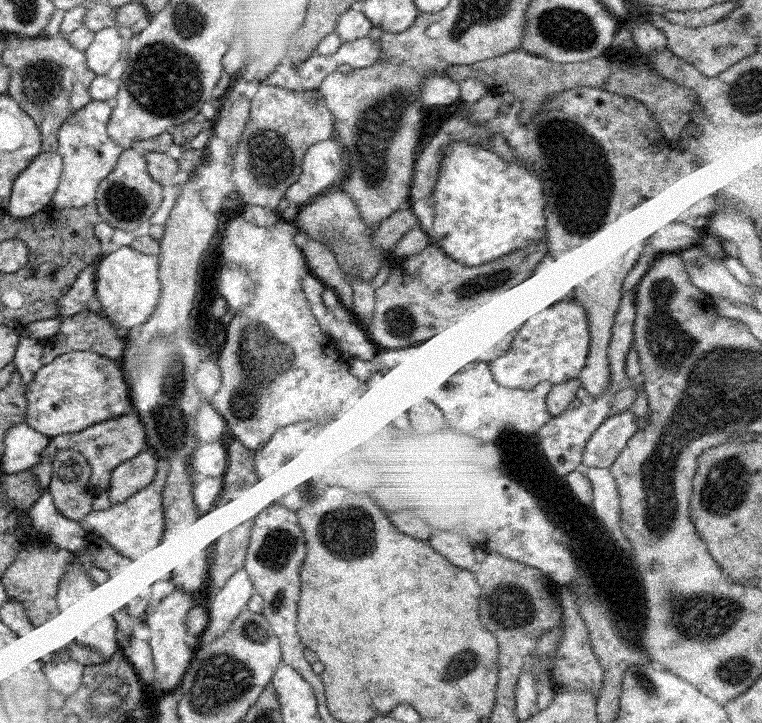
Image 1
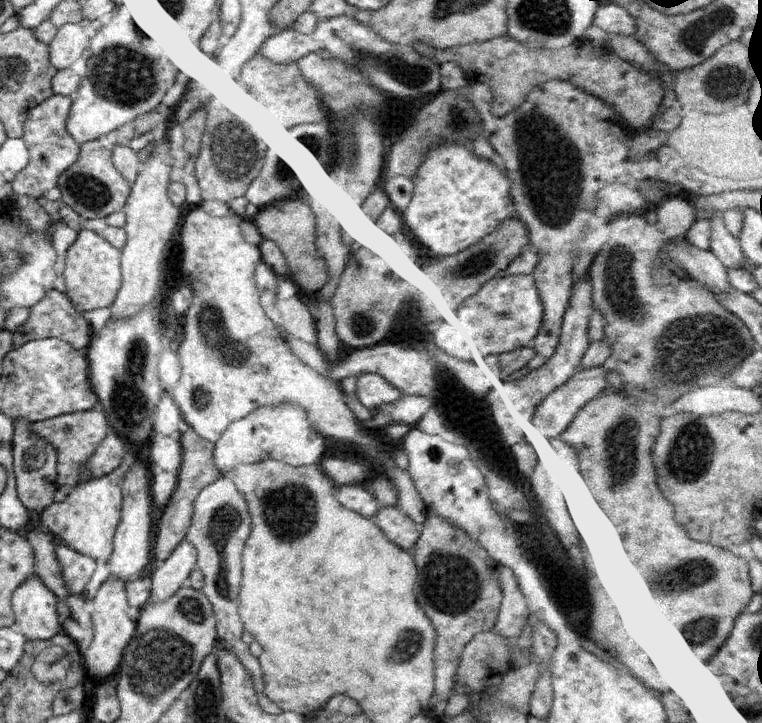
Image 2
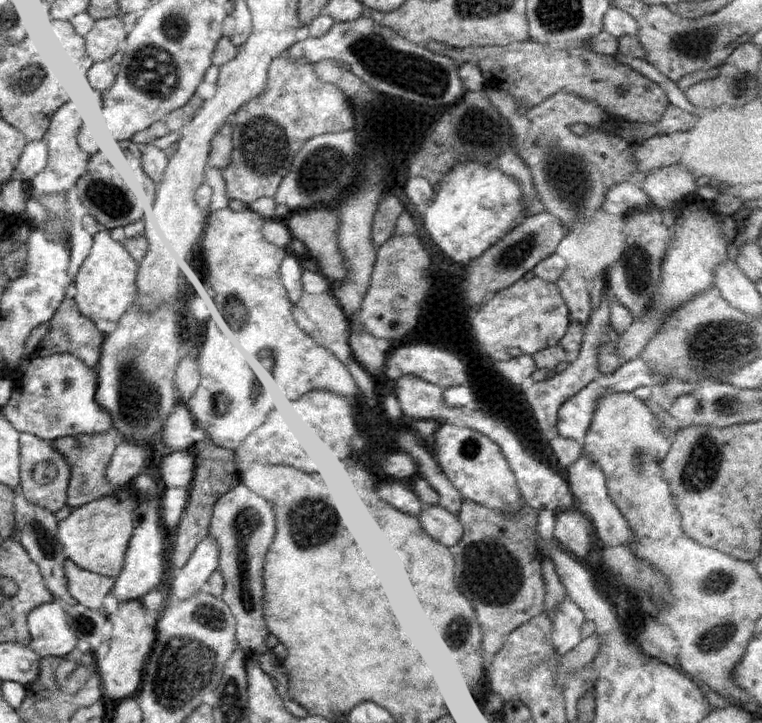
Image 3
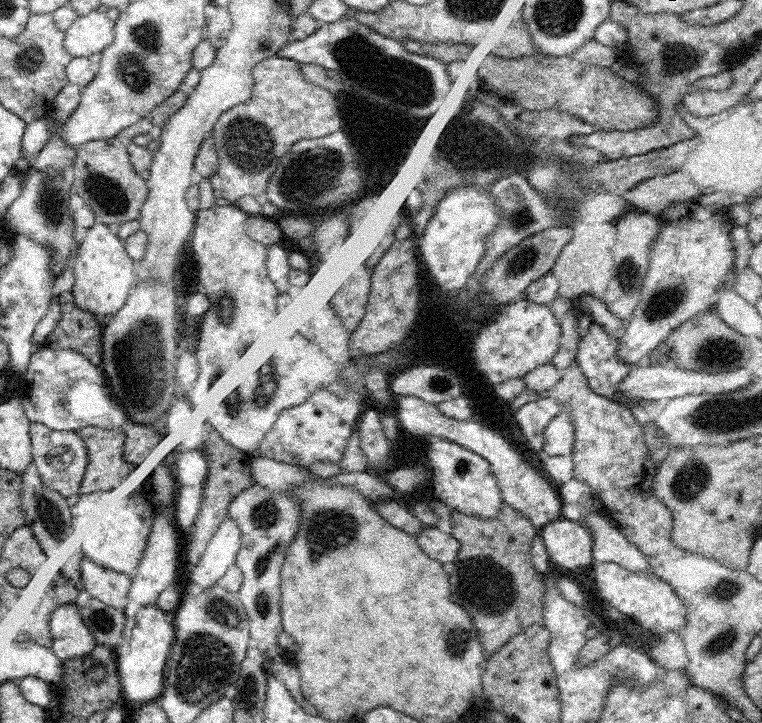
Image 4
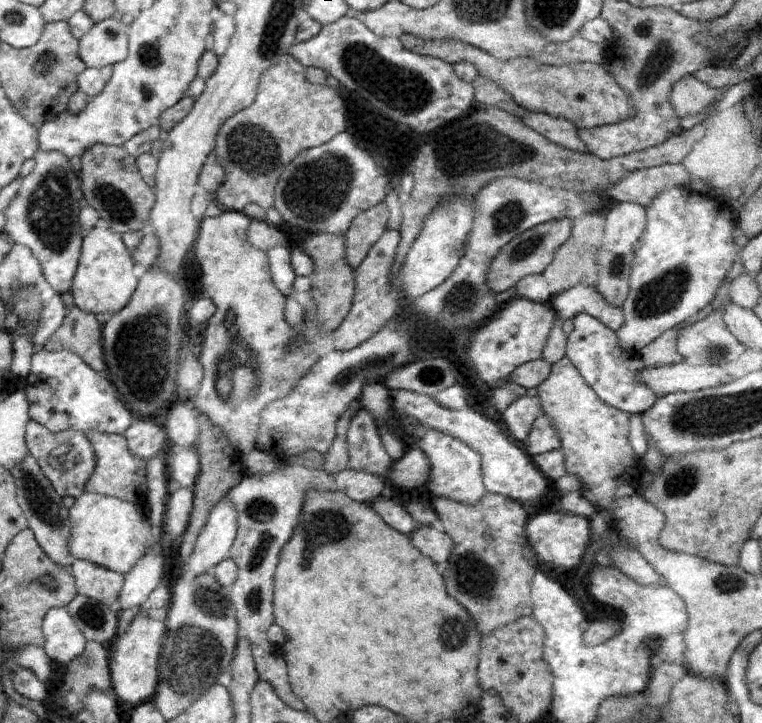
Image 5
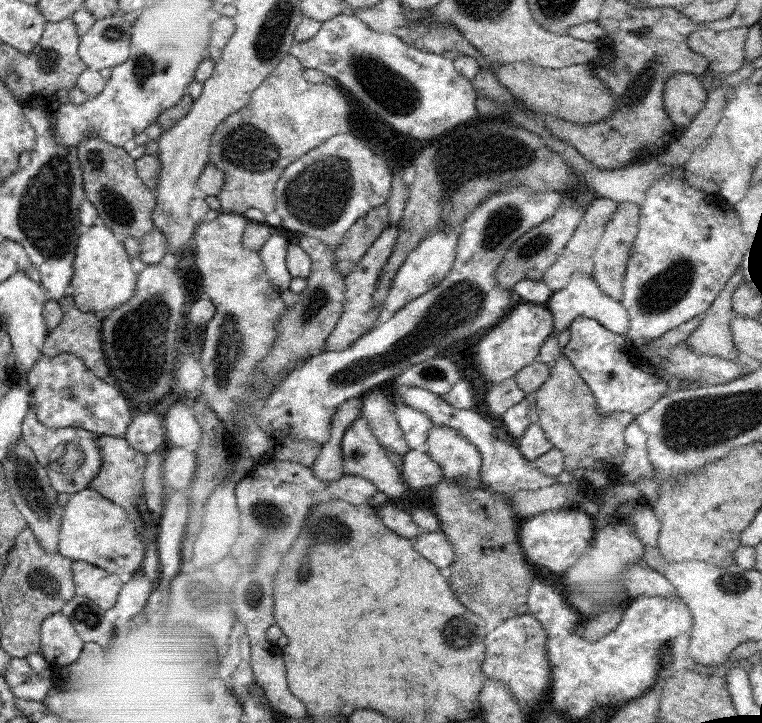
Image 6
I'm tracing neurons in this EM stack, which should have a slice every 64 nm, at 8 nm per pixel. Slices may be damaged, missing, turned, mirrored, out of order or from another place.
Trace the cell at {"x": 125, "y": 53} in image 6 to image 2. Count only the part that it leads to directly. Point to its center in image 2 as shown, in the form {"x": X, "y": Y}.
{"x": 72, "y": 41}

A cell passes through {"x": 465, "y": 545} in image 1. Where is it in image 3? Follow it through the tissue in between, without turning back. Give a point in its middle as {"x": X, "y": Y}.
{"x": 438, "y": 523}

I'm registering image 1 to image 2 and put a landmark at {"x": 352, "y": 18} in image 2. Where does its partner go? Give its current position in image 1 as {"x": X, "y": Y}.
{"x": 374, "y": 36}

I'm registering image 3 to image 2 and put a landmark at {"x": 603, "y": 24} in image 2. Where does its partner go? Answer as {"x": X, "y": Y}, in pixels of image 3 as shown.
{"x": 616, "y": 27}

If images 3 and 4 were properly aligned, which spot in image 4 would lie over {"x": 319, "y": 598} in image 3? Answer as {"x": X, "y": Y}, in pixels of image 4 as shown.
{"x": 336, "y": 598}

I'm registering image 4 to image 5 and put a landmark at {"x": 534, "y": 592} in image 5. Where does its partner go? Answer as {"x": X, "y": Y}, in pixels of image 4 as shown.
{"x": 541, "y": 598}

